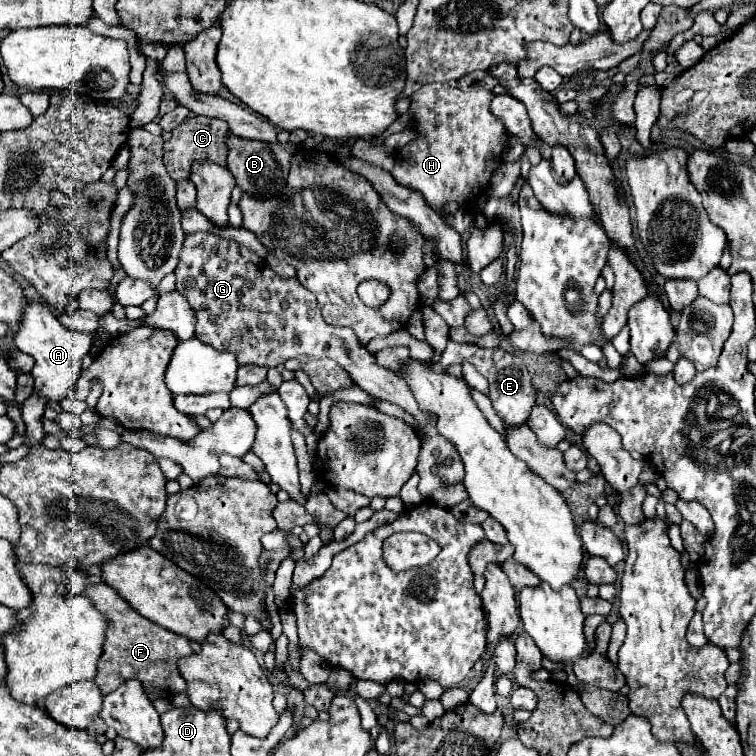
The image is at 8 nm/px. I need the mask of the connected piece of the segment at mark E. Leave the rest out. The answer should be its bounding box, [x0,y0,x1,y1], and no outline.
[433,342,535,424]

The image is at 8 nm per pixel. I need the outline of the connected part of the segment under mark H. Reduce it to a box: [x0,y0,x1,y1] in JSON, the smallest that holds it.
[391,82,509,210]

